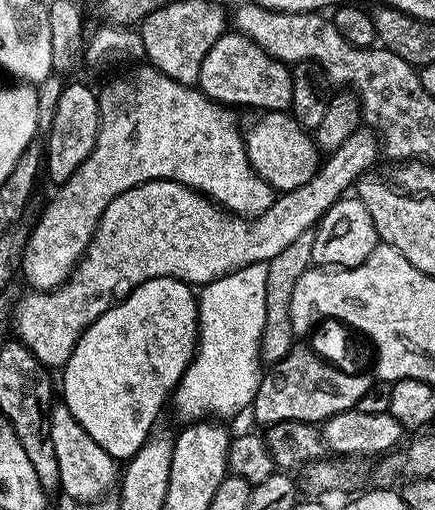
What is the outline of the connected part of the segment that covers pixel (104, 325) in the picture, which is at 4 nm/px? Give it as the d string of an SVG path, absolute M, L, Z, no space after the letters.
M153 279L149 283L145 283L140 289L135 289L129 294L124 301L120 301L118 305L114 305L105 315L101 315L101 319L97 319L97 323L93 323L93 327L89 327L89 331L77 343L77 347L73 351L73 355L69 359L69 363L62 370L61 376L61 397L67 405L69 411L72 412L73 419L77 419L81 423L81 427L88 432L90 438L94 442L99 443L101 447L109 453L111 457L119 463L127 463L138 455L146 443L156 432L155 424L159 421L159 416L163 413L163 408L168 408L169 402L172 400L173 394L183 382L183 376L187 373L187 368L191 362L195 360L195 351L199 348L199 303L197 293L192 286L186 285L183 281L177 279Z

